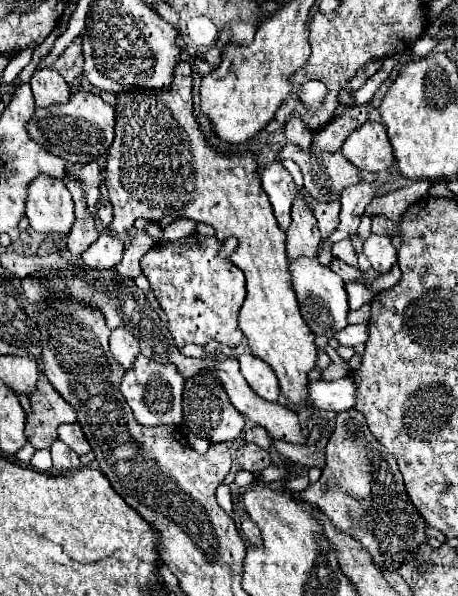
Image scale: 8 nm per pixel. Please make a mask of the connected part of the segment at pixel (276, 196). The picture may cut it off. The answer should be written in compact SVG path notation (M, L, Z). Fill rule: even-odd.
M278 161L270 163L260 173L260 179L262 179L262 189L266 191L272 207L274 207L274 215L278 219L278 225L282 227L282 231L286 231L290 225L290 207L292 207L294 199L302 197L300 195L302 189L298 189L294 185L290 173Z

